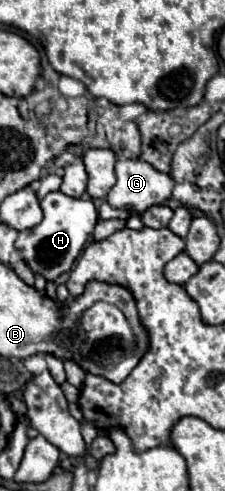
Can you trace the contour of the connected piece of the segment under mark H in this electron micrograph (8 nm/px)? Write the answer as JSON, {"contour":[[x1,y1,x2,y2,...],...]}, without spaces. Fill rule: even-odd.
{"contour":[[60,190,44,196,40,206,44,212,44,220,38,226,18,234,16,250,34,272,40,272,46,280,56,280,60,274,68,272,74,266,76,258,88,244,88,238,92,236,92,230,98,222,98,210,92,200,70,198]]}

